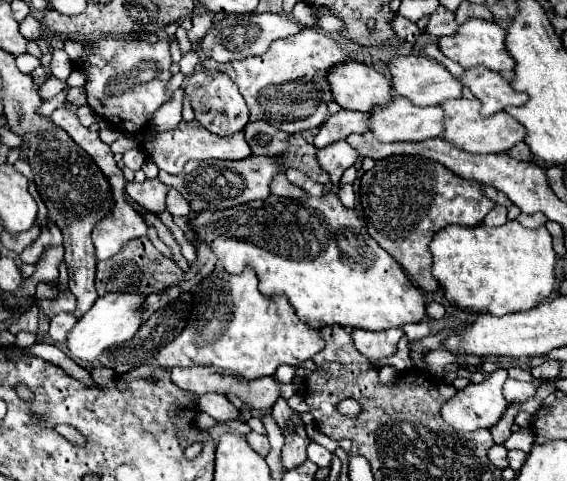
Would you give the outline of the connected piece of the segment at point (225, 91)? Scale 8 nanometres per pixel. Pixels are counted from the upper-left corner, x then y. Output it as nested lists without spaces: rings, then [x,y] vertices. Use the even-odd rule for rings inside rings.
[[[199,69],[189,79],[185,79],[183,91],[191,99],[195,119],[215,135],[231,135],[231,133],[243,131],[243,127],[249,123],[247,105],[245,105],[243,97],[241,97],[237,85],[225,73],[201,71]]]

